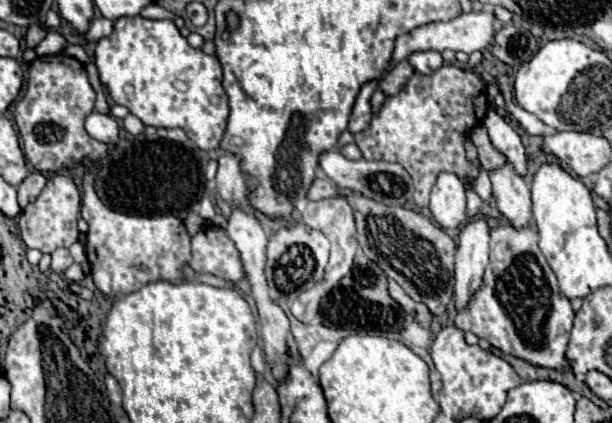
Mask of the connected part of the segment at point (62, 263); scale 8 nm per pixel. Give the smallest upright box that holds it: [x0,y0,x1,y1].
[52,247,74,273]

